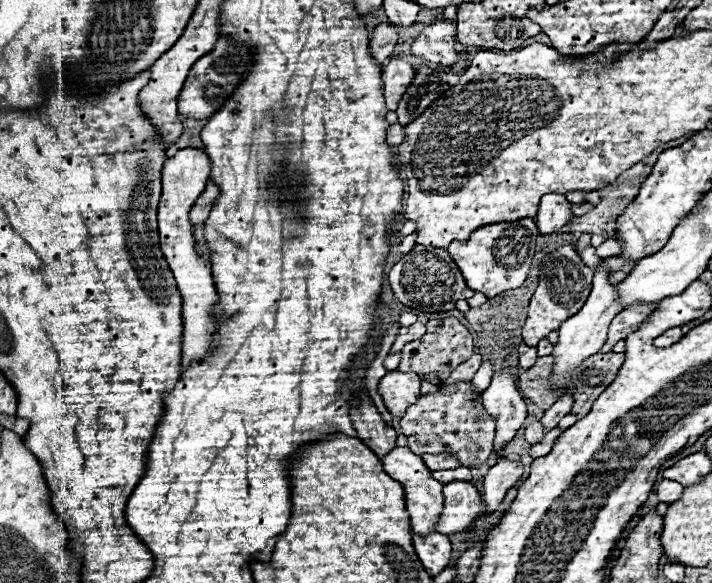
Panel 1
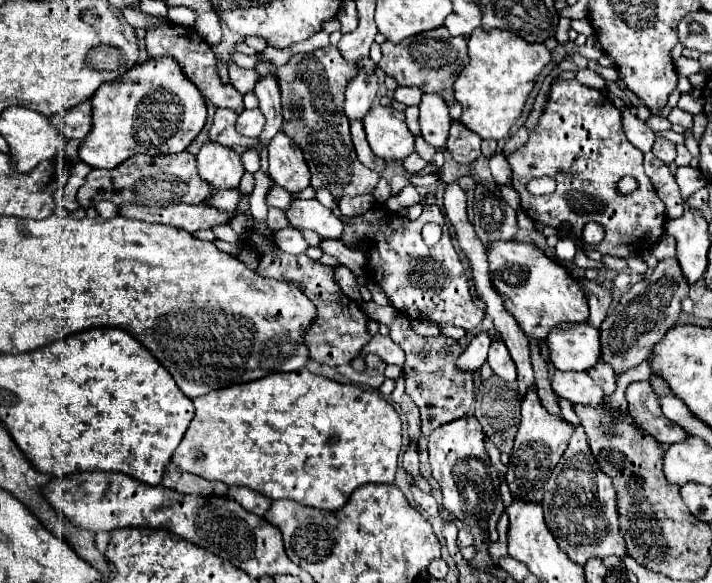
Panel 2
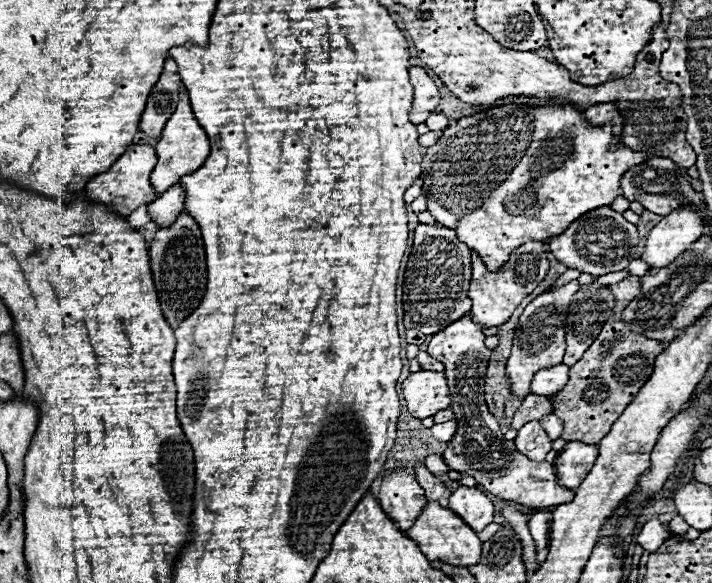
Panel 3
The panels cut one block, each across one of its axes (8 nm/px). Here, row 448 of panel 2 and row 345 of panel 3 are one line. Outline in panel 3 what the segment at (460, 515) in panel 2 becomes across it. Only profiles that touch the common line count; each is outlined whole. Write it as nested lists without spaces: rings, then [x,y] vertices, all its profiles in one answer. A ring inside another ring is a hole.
[[[464,314],[450,326],[436,332],[428,344],[428,354],[444,364],[448,386],[452,392],[452,412],[458,422],[458,430],[444,452],[444,462],[450,470],[458,470],[464,476],[472,476],[480,486],[500,500],[516,502],[530,508],[550,508],[558,504],[568,504],[574,498],[574,490],[558,484],[554,464],[534,462],[520,454],[516,446],[504,440],[496,418],[488,412],[484,402],[484,376],[492,356],[492,350],[484,346],[484,332],[478,324]]]

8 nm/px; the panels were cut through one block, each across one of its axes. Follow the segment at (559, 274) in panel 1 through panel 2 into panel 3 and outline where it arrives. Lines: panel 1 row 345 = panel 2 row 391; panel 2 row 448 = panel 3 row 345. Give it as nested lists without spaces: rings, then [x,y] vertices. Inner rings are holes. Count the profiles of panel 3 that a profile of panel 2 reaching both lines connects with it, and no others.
[[[572,280],[560,290],[554,292],[544,292],[536,296],[520,316],[520,322],[516,326],[514,334],[514,344],[512,344],[512,354],[506,362],[506,376],[510,380],[510,390],[518,398],[526,398],[530,394],[530,384],[532,378],[538,370],[548,368],[548,366],[558,366],[562,364],[564,358],[564,334],[566,334],[566,306],[570,304],[570,298],[576,294],[580,282]]]

